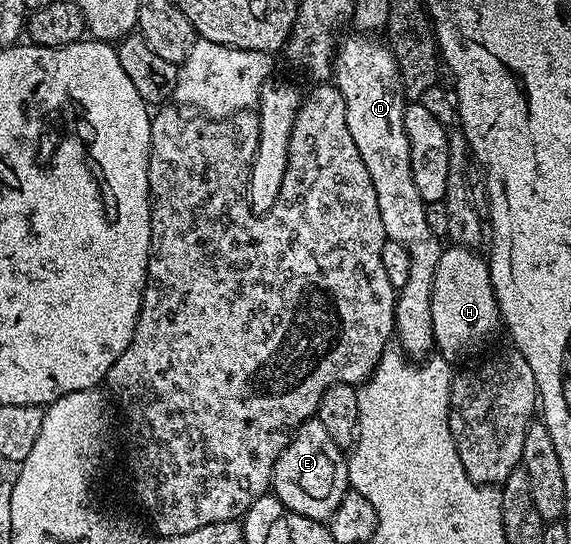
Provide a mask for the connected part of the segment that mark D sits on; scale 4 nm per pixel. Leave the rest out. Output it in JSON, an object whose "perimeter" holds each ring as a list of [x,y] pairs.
{"perimeter":[[[353,33],[350,39],[342,38],[333,60],[331,79],[339,93],[343,93],[343,101],[347,105],[347,130],[351,132],[359,157],[363,157],[363,165],[367,165],[367,173],[371,175],[385,237],[399,241],[411,259],[407,285],[397,291],[393,317],[409,315],[407,323],[423,323],[425,319],[427,329],[432,329],[432,286],[435,285],[435,271],[443,243],[438,235],[431,233],[431,225],[427,225],[427,204],[423,197],[419,197],[419,189],[415,189],[415,177],[411,177],[411,149],[407,129],[403,129],[407,100],[401,90],[401,74],[388,46],[377,39],[380,38],[365,33]]]}

